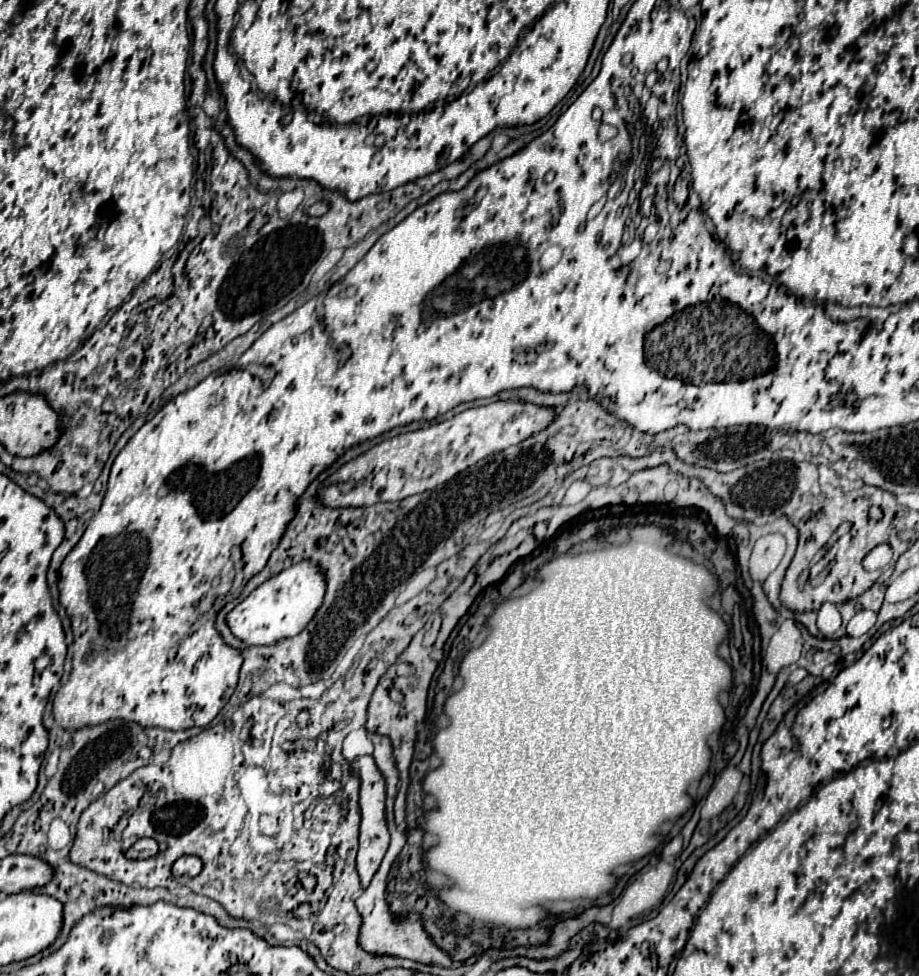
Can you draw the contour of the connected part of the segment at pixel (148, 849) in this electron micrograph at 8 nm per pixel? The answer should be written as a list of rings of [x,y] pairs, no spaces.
[[[137,839],[129,849],[125,849],[127,859],[149,859],[157,855],[157,841],[153,839]]]

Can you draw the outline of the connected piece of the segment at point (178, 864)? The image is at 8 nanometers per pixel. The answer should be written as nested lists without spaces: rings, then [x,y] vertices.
[[[183,855],[179,857],[175,863],[173,863],[173,875],[179,877],[179,875],[187,875],[187,877],[195,877],[201,873],[201,859],[195,857],[195,855]]]

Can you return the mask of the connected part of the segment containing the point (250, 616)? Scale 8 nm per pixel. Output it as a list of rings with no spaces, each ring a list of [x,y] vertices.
[[[301,561],[281,573],[273,575],[249,593],[233,611],[227,613],[225,623],[231,633],[247,645],[273,645],[285,637],[301,633],[301,629],[313,619],[313,613],[321,607],[325,597],[325,579],[317,573],[317,565],[311,561]]]

